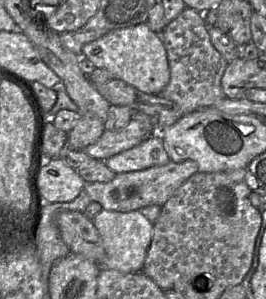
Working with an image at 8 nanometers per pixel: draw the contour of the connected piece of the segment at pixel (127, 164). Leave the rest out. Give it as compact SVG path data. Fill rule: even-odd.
M161 134L142 141L131 149L120 152L105 160L105 164L116 174L163 166L170 161L164 148Z

